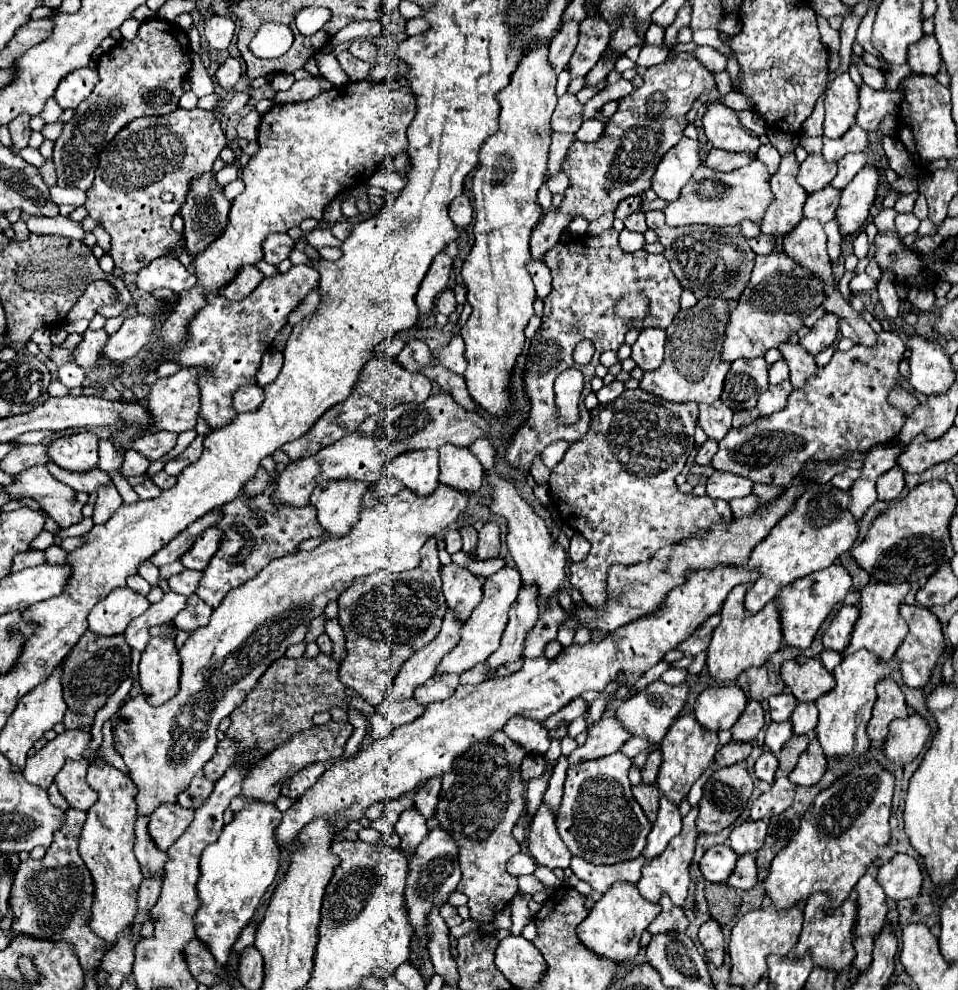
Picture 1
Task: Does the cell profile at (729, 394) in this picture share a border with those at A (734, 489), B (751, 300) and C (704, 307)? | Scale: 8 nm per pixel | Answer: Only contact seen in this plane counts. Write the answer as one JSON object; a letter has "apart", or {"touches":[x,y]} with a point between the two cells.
{"A":"apart","B":{"touches":[747,358]},"C":{"touches":[723,380]}}

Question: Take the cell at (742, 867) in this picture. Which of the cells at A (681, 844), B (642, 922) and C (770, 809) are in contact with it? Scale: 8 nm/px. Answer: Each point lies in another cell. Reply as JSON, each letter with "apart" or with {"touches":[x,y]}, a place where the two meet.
{"A":"apart","B":"apart","C":"apart"}

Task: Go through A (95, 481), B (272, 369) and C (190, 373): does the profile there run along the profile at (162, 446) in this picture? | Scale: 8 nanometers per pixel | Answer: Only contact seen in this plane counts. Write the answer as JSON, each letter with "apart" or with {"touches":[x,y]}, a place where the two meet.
{"A":"apart","B":"apart","C":{"touches":[163,430]}}

